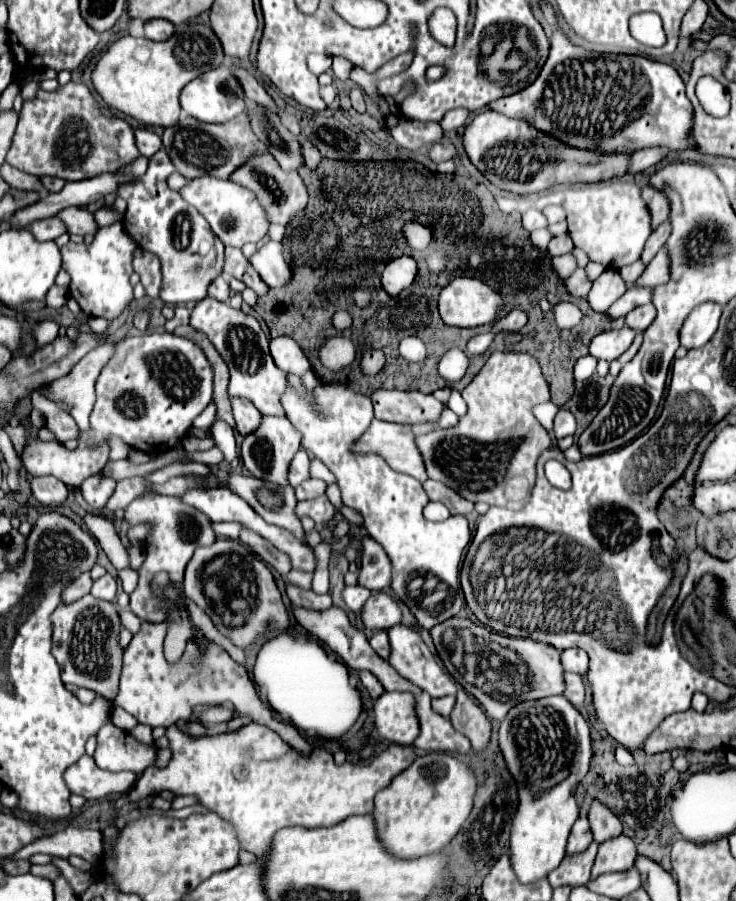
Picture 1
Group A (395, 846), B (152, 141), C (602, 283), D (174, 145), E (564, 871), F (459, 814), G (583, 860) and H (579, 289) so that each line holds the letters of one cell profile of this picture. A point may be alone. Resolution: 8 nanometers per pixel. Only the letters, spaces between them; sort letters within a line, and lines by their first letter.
A F
B
C
D
E G
H

